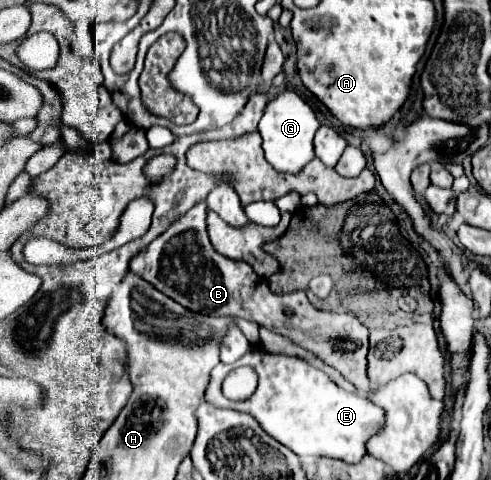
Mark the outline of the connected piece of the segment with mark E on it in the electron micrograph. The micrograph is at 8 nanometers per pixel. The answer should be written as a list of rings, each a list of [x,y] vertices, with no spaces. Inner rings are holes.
[[[260,345],[246,353],[236,365],[218,363],[212,369],[204,401],[252,415],[268,435],[290,447],[300,457],[334,457],[346,463],[360,463],[362,457],[368,455],[368,439],[384,427],[382,407],[370,403],[366,397],[340,389],[328,379],[326,373],[314,369],[306,361],[298,357],[270,355]],[[244,365],[256,371],[258,389],[246,401],[230,401],[222,395],[222,381],[232,369]]]

